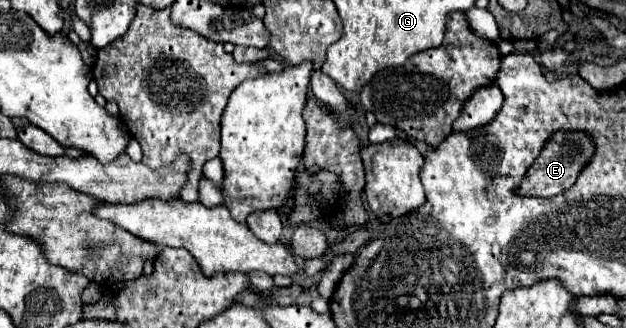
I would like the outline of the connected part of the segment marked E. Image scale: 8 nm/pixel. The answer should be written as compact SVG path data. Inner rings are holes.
M557 131L553 137L545 143L543 151L535 159L535 163L527 169L527 175L523 177L521 185L515 187L515 193L519 195L533 195L533 197L553 197L573 187L583 167L593 159L595 155L595 141L585 131Z

